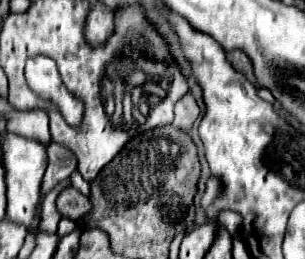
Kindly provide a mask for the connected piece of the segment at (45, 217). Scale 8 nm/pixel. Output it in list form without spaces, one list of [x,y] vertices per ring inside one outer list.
[[[68,180],[60,182],[60,184],[44,198],[44,204],[42,204],[42,210],[40,210],[40,226],[42,226],[42,232],[44,232],[44,234],[56,234],[56,228],[58,228],[58,222],[60,222],[62,216],[58,214],[56,206],[54,206],[54,200],[56,200],[56,196],[60,194],[60,190],[66,188],[68,184],[70,184]]]

